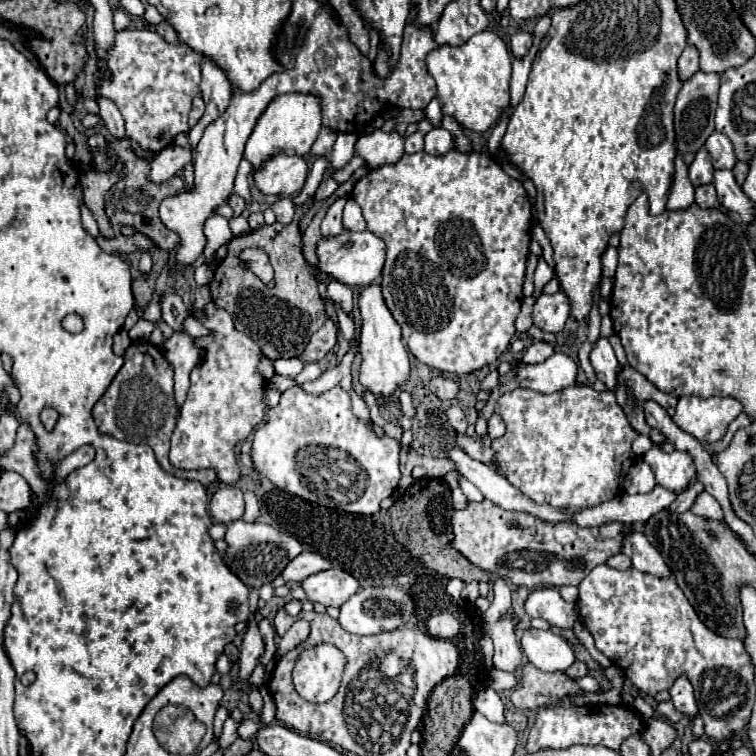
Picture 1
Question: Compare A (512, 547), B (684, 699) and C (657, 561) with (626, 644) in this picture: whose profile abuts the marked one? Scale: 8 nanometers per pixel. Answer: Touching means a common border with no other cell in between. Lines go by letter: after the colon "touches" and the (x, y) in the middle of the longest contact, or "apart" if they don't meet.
A: touches (590, 571)
B: touches (692, 688)
C: touches (650, 573)

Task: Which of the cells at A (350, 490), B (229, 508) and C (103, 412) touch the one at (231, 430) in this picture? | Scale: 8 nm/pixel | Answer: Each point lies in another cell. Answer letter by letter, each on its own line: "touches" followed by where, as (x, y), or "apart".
A: touches (262, 421)
B: touches (227, 485)
C: touches (182, 469)

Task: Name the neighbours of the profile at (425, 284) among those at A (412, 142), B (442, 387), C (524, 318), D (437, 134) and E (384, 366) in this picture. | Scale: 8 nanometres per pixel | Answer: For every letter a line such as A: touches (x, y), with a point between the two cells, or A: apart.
A: touches (414, 152)
B: touches (447, 374)
C: touches (517, 316)
D: touches (437, 155)
E: touches (392, 316)

